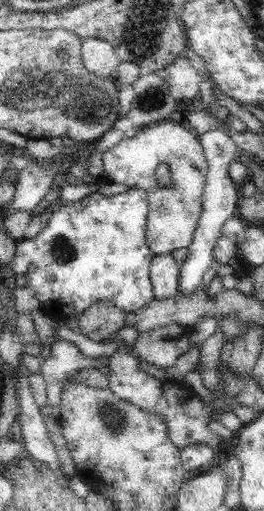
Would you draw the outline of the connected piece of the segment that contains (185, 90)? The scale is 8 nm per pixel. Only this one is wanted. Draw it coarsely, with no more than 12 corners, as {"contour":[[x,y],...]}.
{"contour":[[186,56],[164,72],[176,100],[199,95],[202,77]]}

